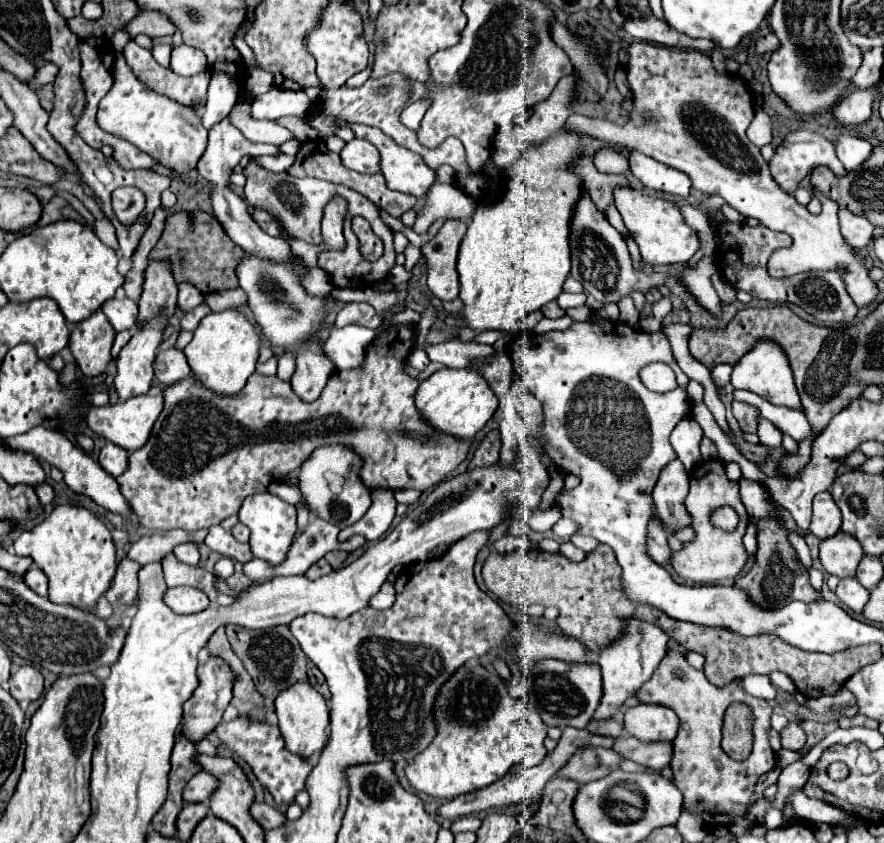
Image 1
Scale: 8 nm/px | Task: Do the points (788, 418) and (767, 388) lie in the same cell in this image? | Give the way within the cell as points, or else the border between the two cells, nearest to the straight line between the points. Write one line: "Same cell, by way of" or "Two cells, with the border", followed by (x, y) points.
Two cells, with the border (734, 389), (756, 393), (759, 397), (773, 403), (773, 405), (803, 410)

